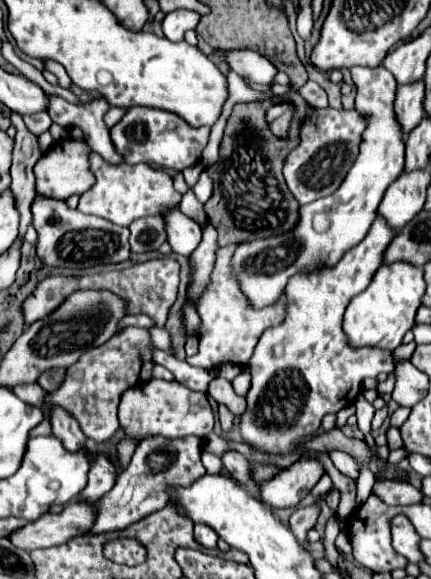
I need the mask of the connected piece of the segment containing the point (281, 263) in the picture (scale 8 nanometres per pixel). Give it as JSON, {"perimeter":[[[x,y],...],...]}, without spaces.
{"perimeter":[[[381,65],[373,69],[353,67],[351,77],[357,85],[355,107],[369,117],[369,125],[363,133],[361,153],[349,169],[343,185],[337,189],[337,193],[303,205],[299,209],[299,221],[291,231],[239,243],[233,253],[233,275],[253,309],[277,303],[293,275],[335,267],[339,259],[367,235],[387,187],[401,175],[405,161],[405,139],[393,115],[393,99],[397,89],[395,77]]]}

